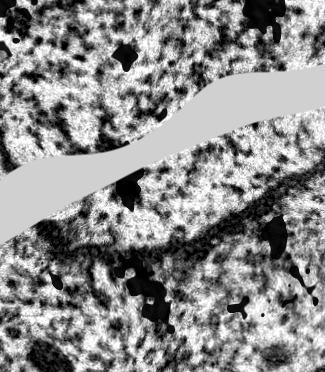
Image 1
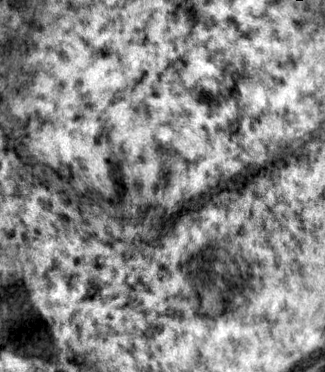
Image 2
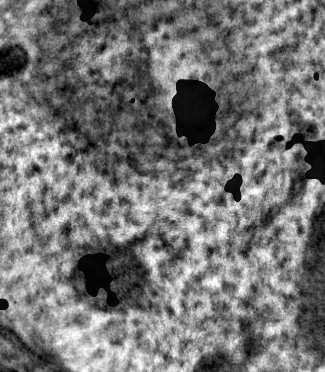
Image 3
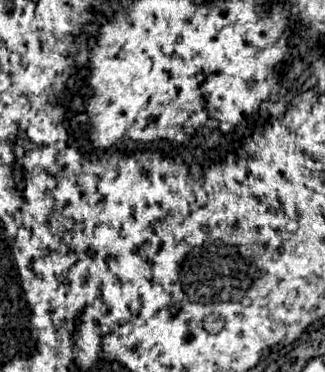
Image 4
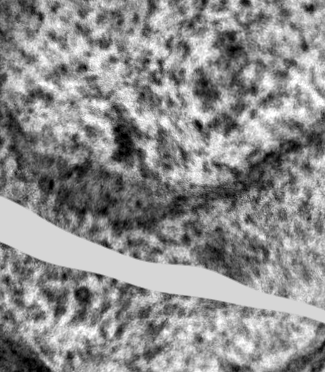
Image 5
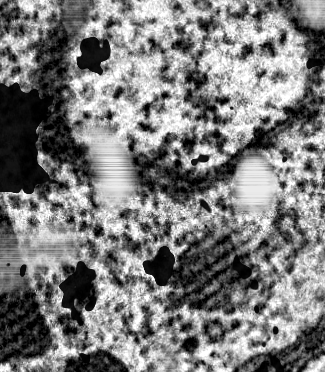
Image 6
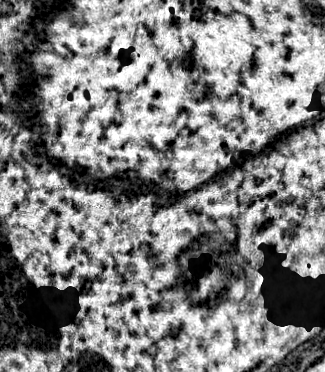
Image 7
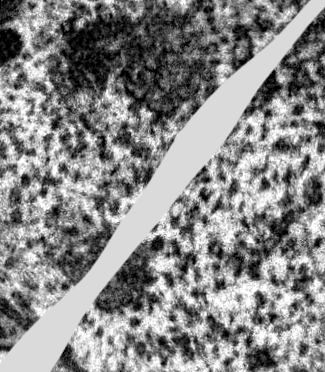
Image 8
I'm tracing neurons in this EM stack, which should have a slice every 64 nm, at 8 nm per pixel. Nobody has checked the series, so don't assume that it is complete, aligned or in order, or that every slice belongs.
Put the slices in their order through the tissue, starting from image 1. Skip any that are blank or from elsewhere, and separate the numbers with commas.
1, 5, 2, 7, 6, 4, 3, 8

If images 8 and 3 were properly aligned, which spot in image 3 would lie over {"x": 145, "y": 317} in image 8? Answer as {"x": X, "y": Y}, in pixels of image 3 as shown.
{"x": 147, "y": 314}

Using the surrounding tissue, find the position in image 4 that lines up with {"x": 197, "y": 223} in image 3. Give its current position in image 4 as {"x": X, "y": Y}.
{"x": 127, "y": 225}

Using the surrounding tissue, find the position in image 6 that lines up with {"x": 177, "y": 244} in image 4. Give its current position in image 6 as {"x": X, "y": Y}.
{"x": 178, "y": 239}

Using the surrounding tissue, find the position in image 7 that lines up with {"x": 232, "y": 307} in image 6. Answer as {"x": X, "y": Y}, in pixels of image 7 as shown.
{"x": 233, "y": 309}

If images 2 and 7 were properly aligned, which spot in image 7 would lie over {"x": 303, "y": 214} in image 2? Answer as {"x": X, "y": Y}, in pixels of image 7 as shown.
{"x": 304, "y": 200}

